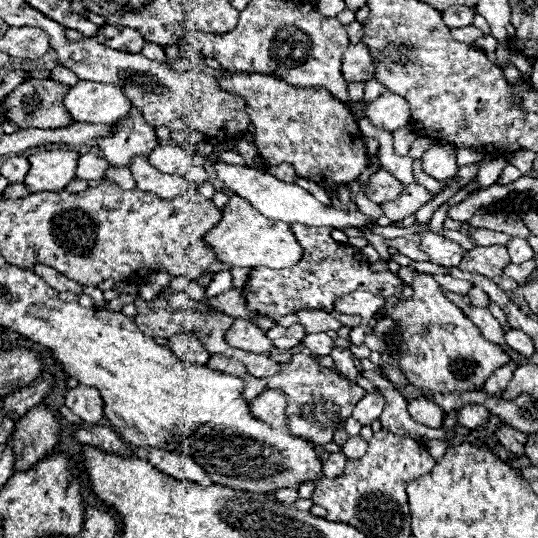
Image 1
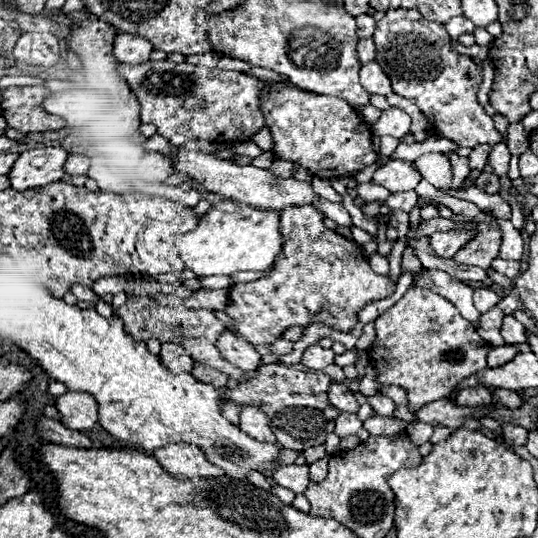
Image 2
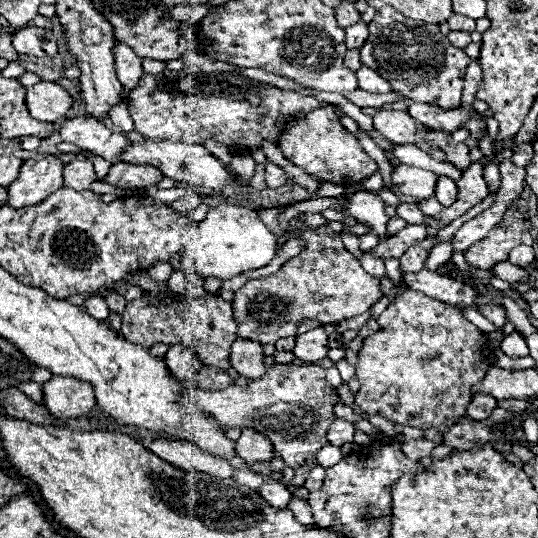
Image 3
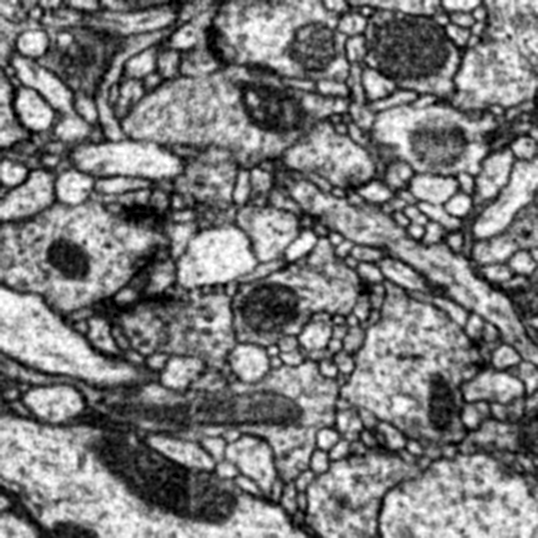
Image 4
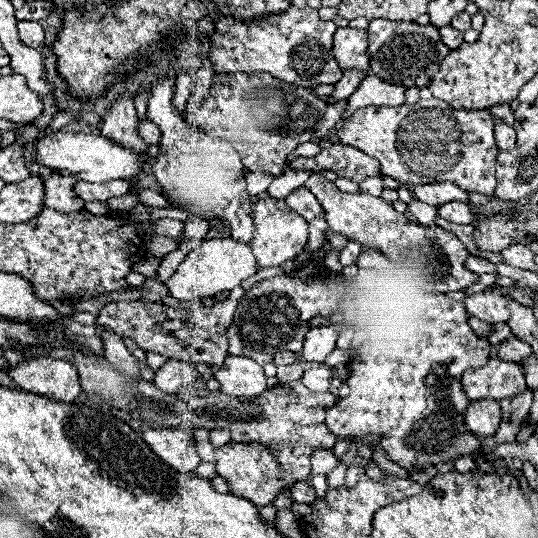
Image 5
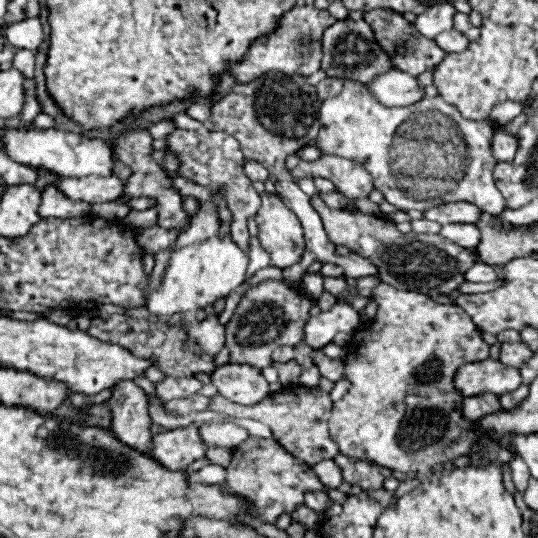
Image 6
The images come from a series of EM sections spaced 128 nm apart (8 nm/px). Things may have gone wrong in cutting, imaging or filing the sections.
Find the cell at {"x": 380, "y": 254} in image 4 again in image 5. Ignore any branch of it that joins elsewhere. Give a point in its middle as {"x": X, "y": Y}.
{"x": 348, "y": 256}

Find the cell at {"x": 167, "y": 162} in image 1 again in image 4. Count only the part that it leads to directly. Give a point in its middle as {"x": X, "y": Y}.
{"x": 105, "y": 185}

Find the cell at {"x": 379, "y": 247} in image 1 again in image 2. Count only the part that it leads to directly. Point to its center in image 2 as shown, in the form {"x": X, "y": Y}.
{"x": 323, "y": 187}

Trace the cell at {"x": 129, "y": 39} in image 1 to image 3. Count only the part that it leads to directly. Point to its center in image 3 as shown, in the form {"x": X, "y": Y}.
{"x": 128, "y": 65}

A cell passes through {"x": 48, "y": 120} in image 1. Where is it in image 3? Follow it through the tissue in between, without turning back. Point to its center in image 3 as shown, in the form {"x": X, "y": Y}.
{"x": 7, "y": 95}

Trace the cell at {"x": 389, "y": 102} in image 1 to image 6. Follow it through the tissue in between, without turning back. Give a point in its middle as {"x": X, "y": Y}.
{"x": 420, "y": 159}

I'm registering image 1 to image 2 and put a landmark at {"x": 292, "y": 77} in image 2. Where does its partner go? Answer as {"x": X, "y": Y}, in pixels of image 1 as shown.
{"x": 276, "y": 78}

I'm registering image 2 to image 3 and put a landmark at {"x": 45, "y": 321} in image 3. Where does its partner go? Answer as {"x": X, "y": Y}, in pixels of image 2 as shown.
{"x": 49, "y": 324}

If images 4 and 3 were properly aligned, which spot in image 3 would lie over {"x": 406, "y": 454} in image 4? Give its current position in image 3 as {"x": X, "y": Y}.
{"x": 409, "y": 457}

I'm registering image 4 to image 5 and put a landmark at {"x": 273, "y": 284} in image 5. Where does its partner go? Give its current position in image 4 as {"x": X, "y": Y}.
{"x": 270, "y": 278}

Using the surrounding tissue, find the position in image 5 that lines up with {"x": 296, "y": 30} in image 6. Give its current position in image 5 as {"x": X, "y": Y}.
{"x": 295, "y": 38}

